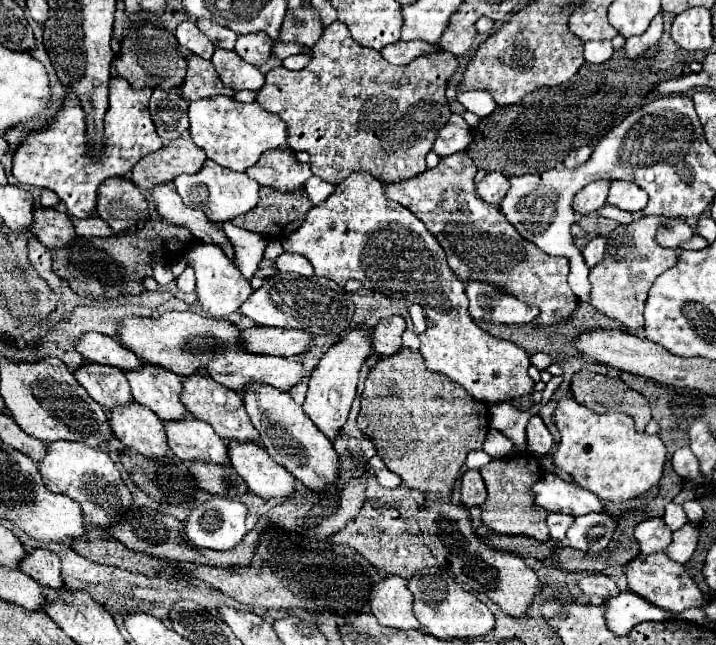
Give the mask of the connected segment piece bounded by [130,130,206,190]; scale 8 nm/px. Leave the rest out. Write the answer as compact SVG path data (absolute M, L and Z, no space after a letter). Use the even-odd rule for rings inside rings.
M186 130L168 146L144 156L132 168L130 180L140 190L150 190L152 186L172 182L180 174L196 174L202 168L204 160L204 150L192 142L190 132Z

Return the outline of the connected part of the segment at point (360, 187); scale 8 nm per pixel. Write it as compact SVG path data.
M352 172L342 184L336 186L336 192L324 200L320 206L314 206L302 224L300 230L292 232L286 240L282 240L286 252L296 252L306 256L314 272L318 276L326 276L334 280L338 286L344 286L348 280L356 278L364 284L364 288L372 292L380 292L386 296L402 298L408 304L424 306L426 318L434 322L434 328L428 328L420 336L420 352L424 354L428 370L436 370L446 374L452 382L464 386L478 402L488 406L502 402L506 398L530 394L534 388L534 380L528 376L530 358L524 348L490 336L482 328L478 328L468 314L468 298L464 294L464 282L456 278L446 262L446 252L438 244L438 240L426 230L426 226L404 206L390 202L384 194L382 182L366 172Z

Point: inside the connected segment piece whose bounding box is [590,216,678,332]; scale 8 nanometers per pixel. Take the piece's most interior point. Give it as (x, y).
(633, 260)

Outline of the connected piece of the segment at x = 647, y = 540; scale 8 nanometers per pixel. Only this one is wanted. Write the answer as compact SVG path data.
M650 518L650 520L640 522L636 526L634 536L640 544L642 554L662 552L672 542L672 530L664 524L662 518Z

